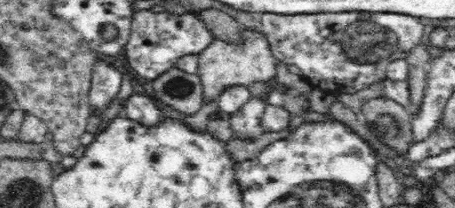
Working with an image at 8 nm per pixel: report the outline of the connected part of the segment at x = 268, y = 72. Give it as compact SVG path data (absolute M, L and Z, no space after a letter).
M240 28L238 38L224 41L213 38L210 45L198 54L200 65L197 74L205 89L206 100L215 100L218 94L228 85L250 85L255 81L268 81L276 77L278 60L273 54L269 38L264 32Z

